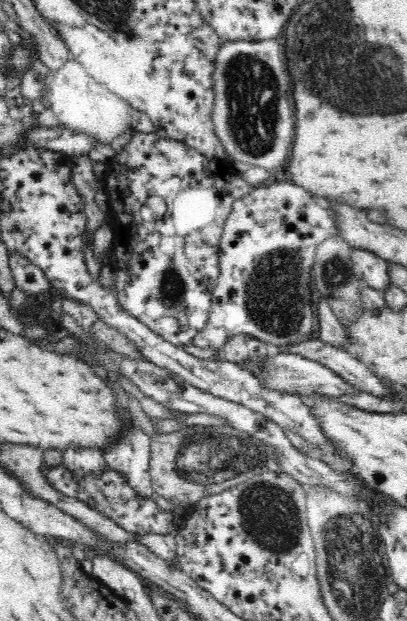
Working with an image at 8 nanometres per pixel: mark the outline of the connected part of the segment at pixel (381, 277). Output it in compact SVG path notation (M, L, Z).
M351 246L350 252L356 275L370 287L373 295L381 296L383 288L391 281L388 262L366 248Z

